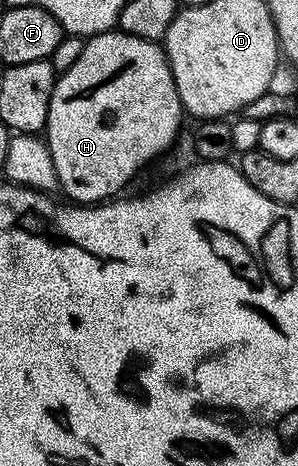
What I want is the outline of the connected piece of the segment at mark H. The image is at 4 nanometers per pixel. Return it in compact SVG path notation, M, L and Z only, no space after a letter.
M113 31L89 37L74 67L59 74L50 95L46 140L59 188L69 202L95 205L116 199L155 157L160 157L176 141L180 124L186 120L184 106L174 83L168 54L157 42Z

